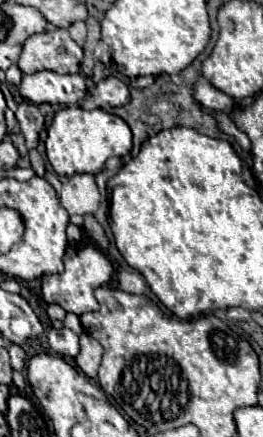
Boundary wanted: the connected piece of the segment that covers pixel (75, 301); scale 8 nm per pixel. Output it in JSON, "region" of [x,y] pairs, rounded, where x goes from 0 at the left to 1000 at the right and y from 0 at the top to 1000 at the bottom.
{"region":[[[331,561],[331,565],[308,565],[293,574],[285,570],[255,570],[255,579],[240,588],[240,602],[247,602],[247,620],[240,625],[179,629],[163,638],[163,661],[156,661],[163,666],[163,684],[179,693],[217,693],[247,712],[278,712],[293,721],[316,721],[331,712],[369,712],[376,693],[354,680],[354,666],[369,657],[414,648],[422,629],[430,629],[430,606],[407,593],[407,584],[392,574],[376,574],[369,565],[354,565],[354,561]]]}

